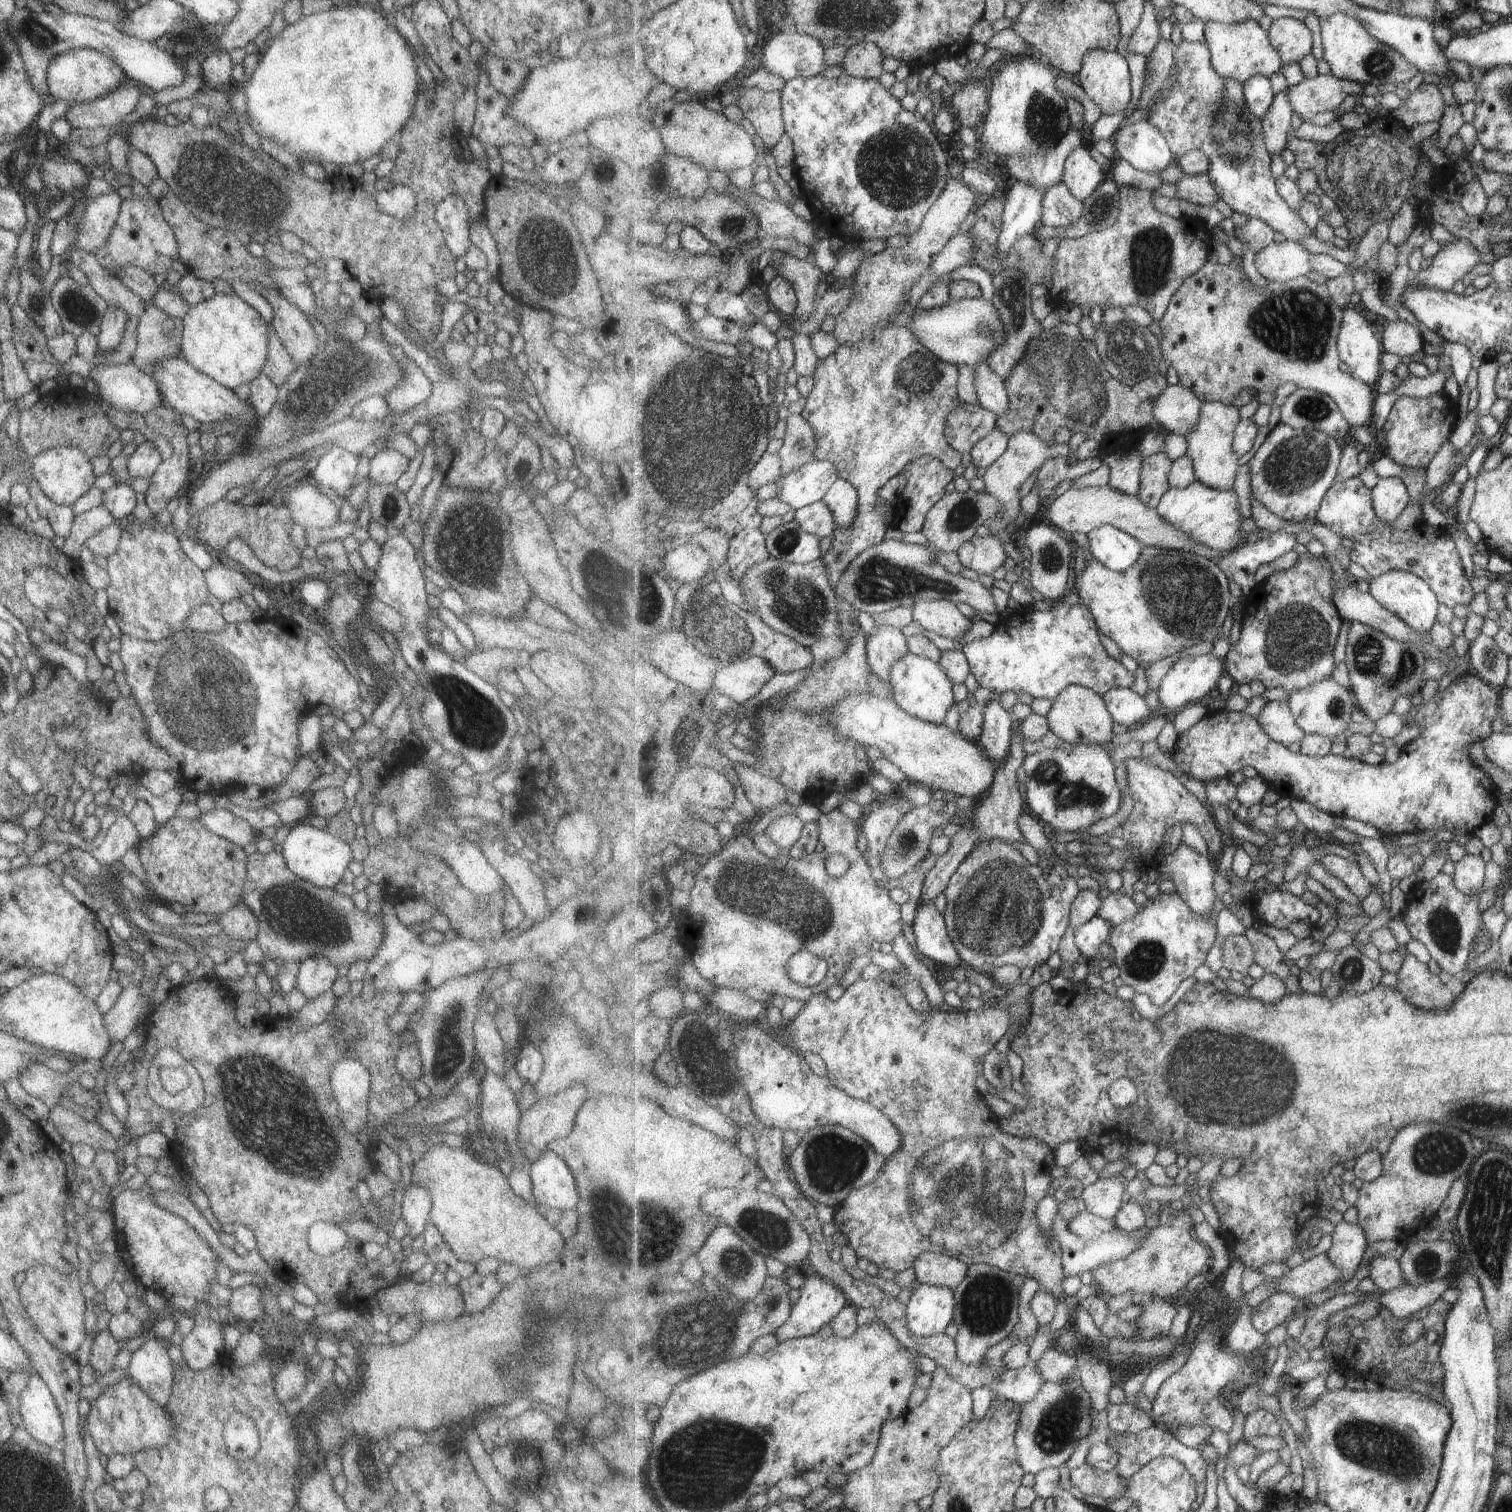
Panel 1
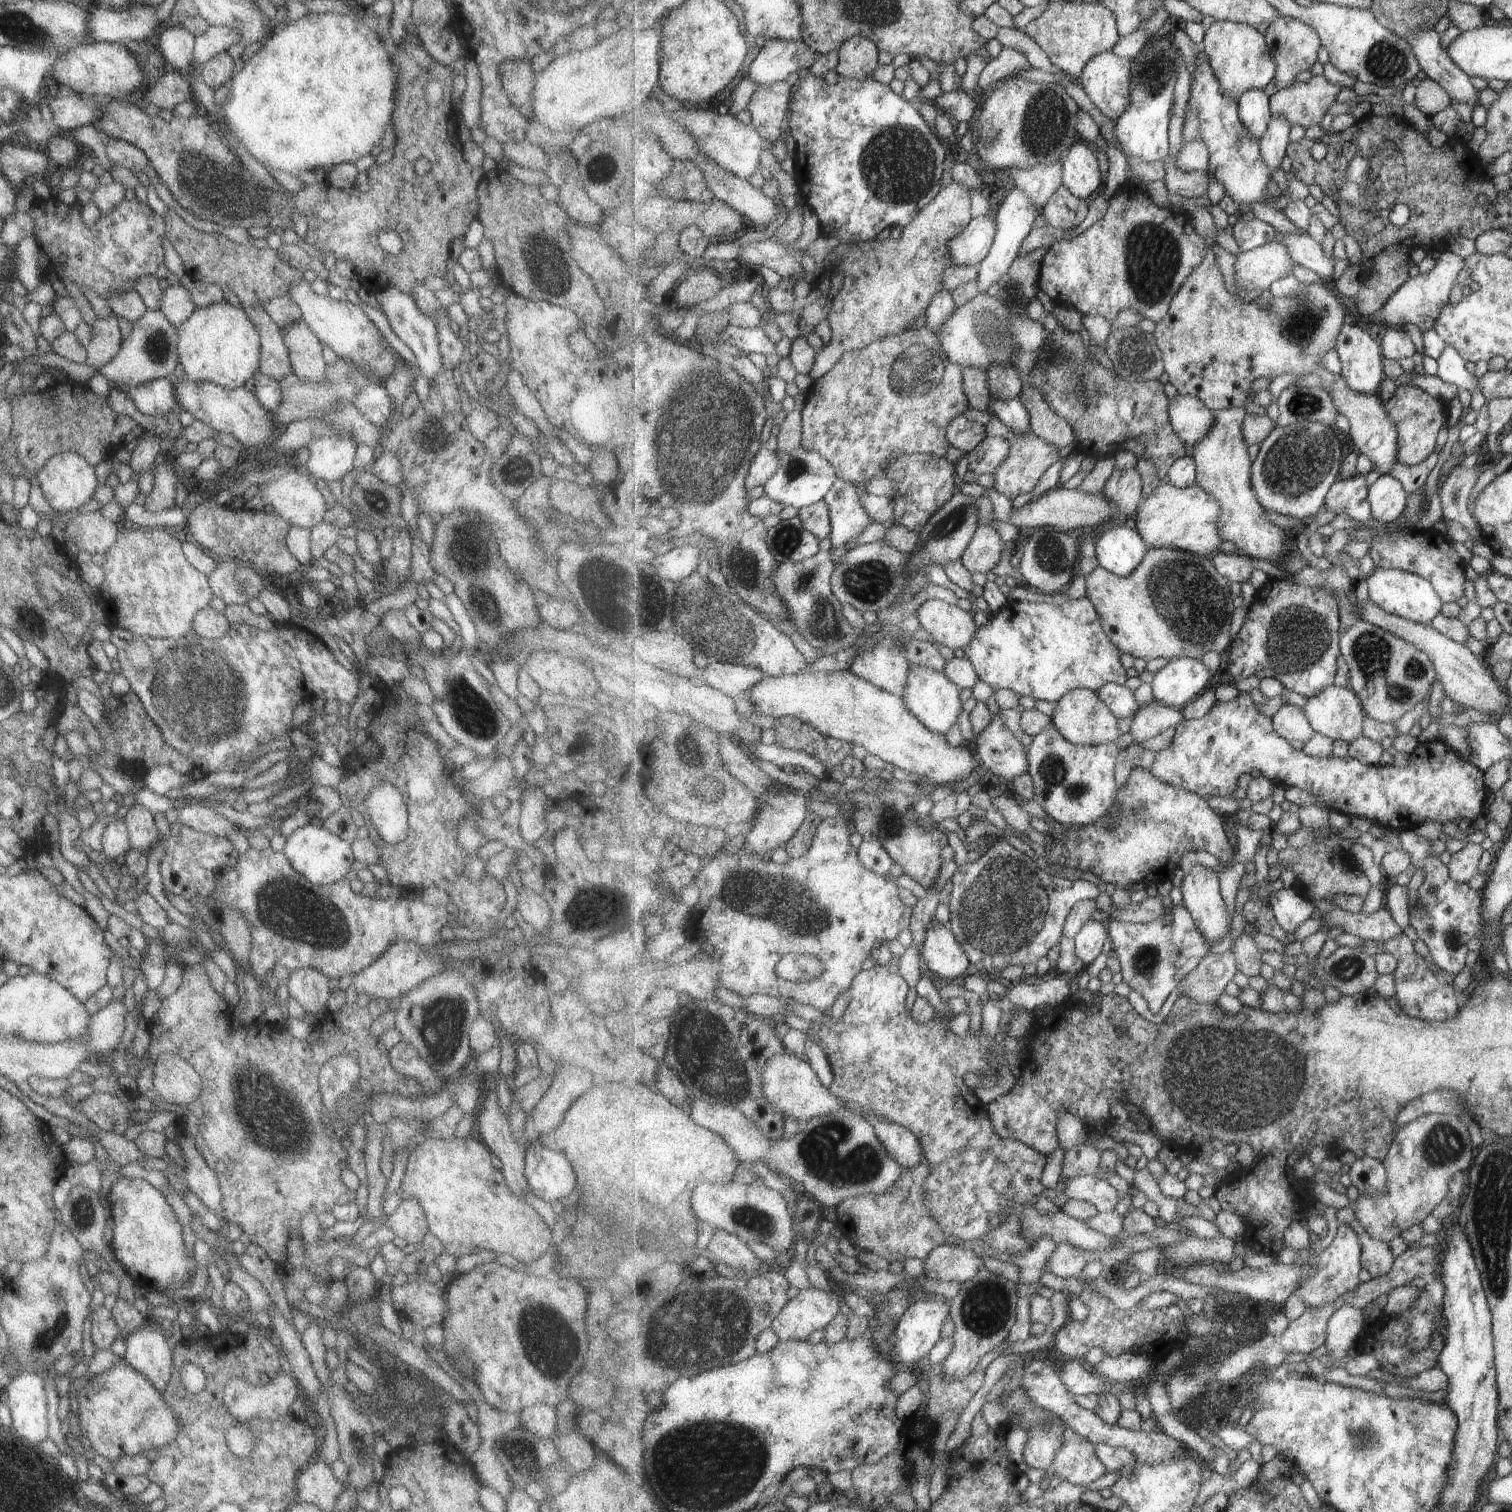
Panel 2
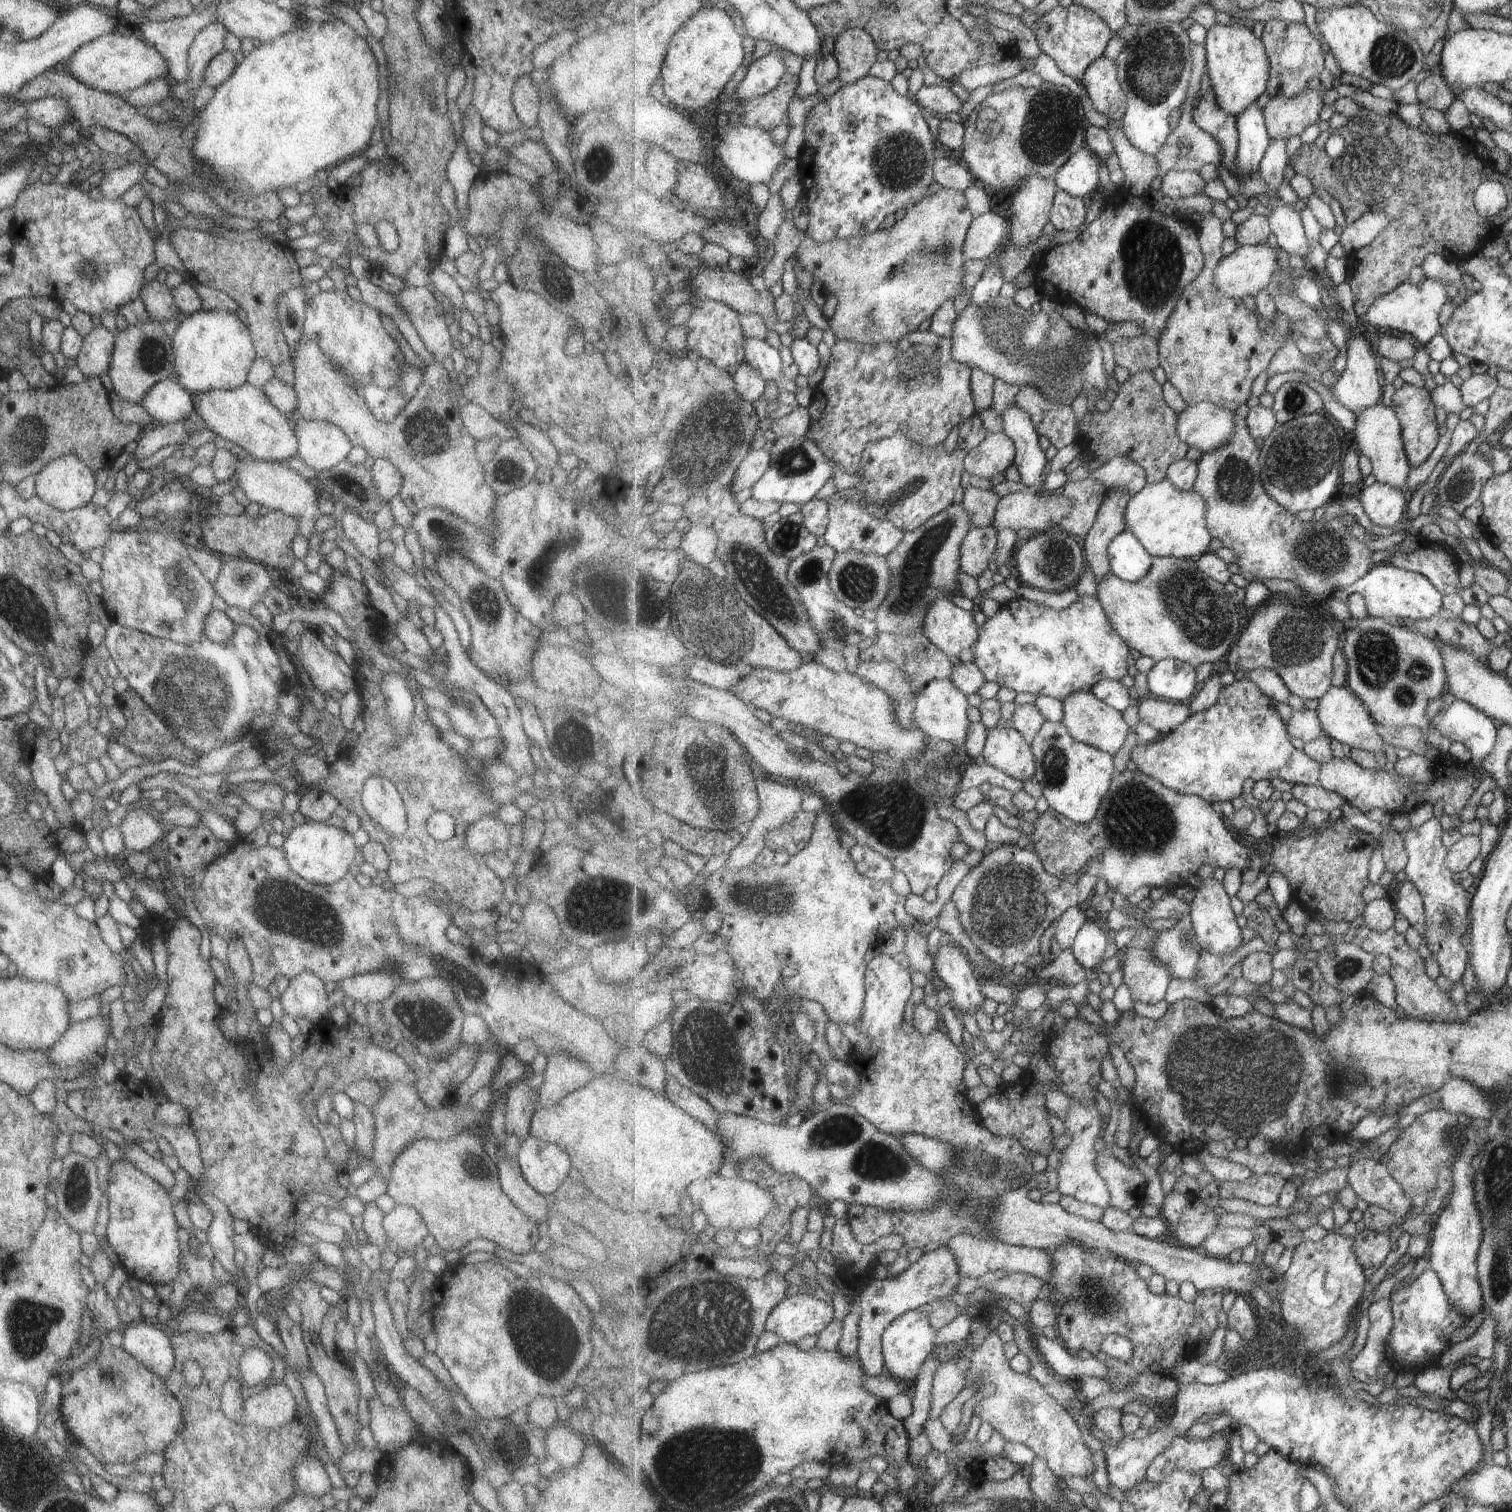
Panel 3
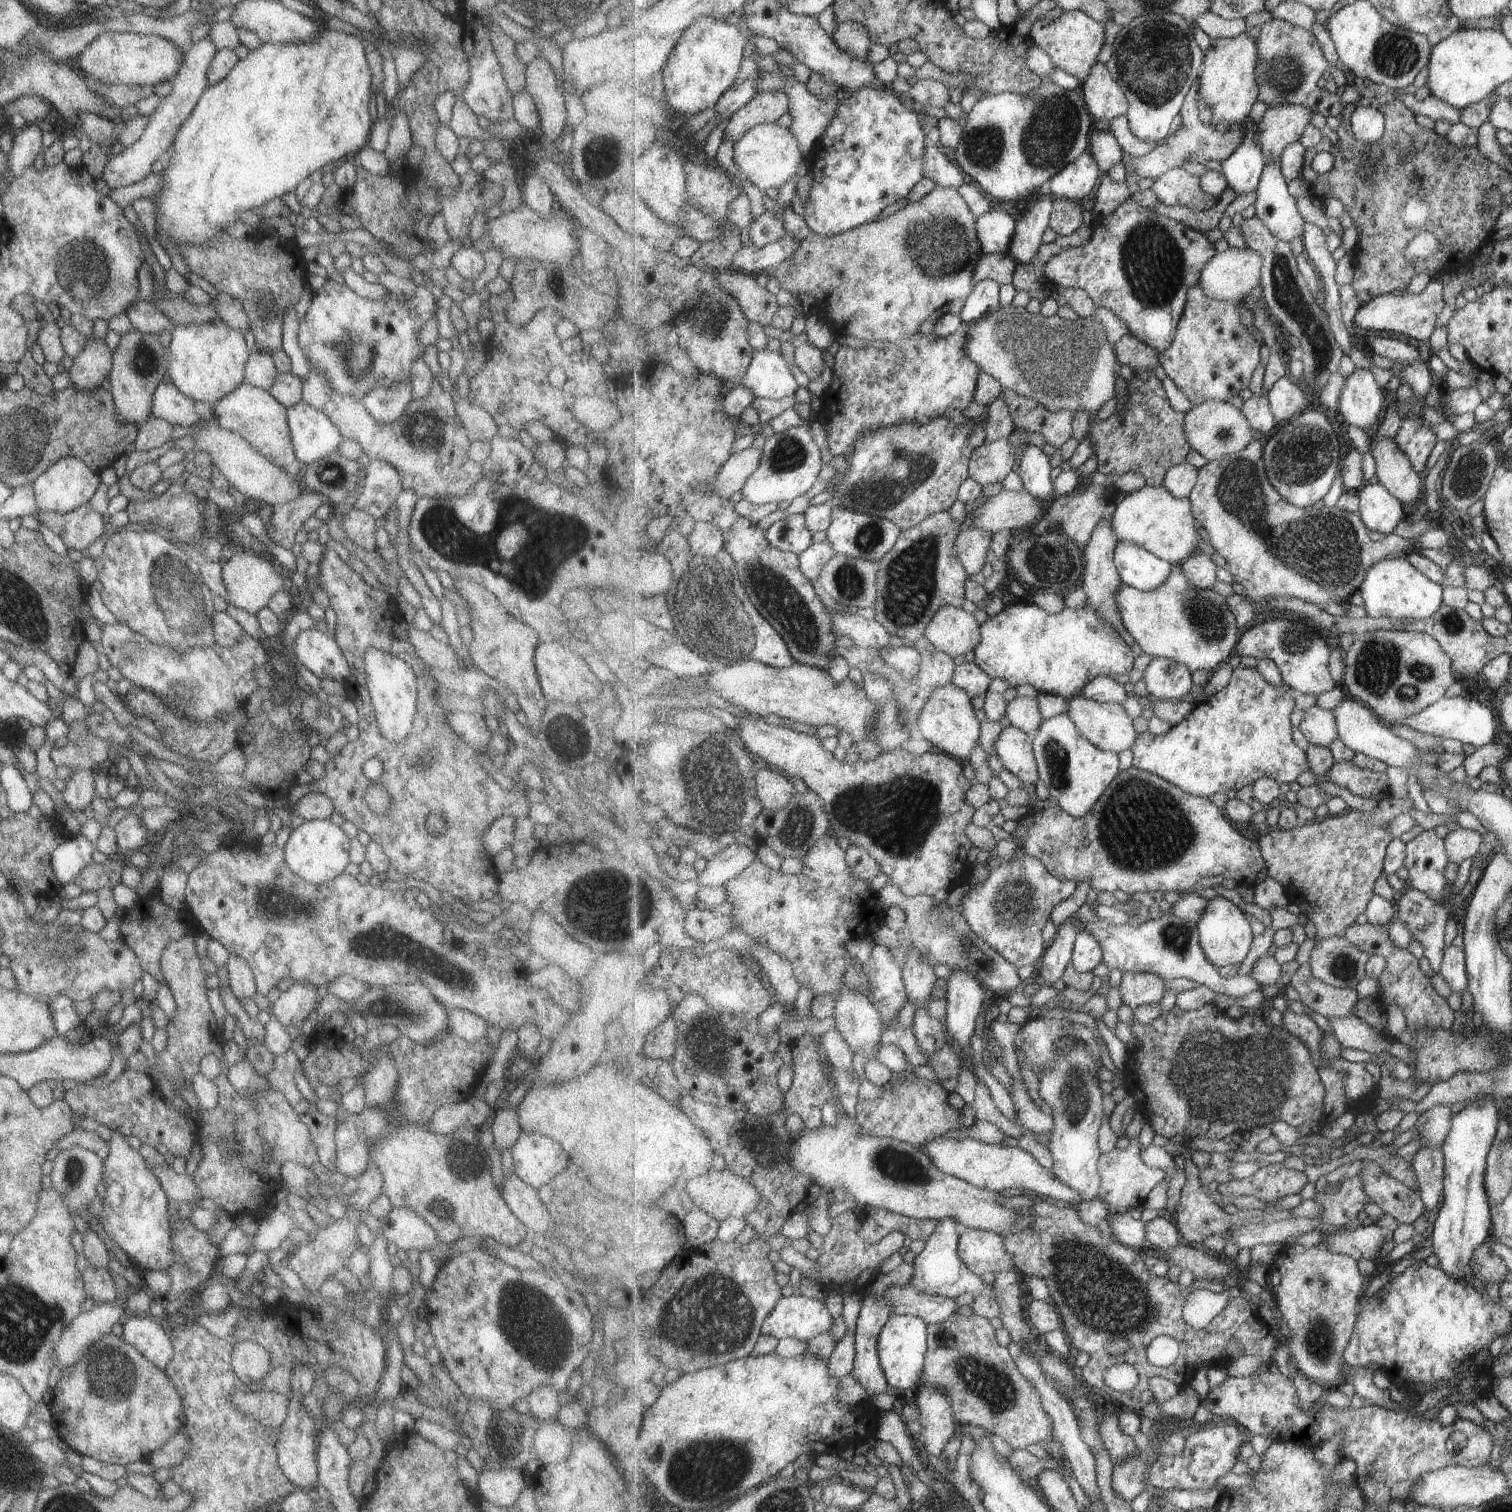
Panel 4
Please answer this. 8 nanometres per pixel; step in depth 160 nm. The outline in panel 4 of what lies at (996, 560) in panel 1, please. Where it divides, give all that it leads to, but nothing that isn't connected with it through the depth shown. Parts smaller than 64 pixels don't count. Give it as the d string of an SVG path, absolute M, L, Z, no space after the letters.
M974 526L959 534L955 542L955 552L958 553L959 561L970 576L979 574L988 563L987 556L991 552L991 540L993 540L991 532Z

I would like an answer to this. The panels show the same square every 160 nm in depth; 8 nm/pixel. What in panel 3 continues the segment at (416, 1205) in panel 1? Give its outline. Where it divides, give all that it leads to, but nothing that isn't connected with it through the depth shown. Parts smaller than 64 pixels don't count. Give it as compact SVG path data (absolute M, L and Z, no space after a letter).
M396 1205L387 1212L382 1219L382 1228L388 1242L394 1242L399 1253L412 1250L428 1236L421 1216L408 1205Z

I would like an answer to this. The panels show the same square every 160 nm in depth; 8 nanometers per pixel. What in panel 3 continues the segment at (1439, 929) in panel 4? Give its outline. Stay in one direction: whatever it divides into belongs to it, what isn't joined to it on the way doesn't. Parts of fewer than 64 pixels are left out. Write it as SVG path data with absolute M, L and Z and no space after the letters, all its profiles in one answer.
M1405 880L1400 884L1399 899L1396 904L1397 912L1415 928L1423 939L1428 937L1429 923L1425 916L1425 904L1421 892L1411 880Z

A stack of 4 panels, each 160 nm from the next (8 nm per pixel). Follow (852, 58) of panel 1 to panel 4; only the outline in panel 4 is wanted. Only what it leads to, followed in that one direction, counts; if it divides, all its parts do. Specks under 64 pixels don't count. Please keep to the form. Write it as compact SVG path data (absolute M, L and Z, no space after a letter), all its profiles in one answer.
M843 22L833 31L833 38L838 42L839 48L854 53L857 58L867 61L871 50L869 30L859 22Z

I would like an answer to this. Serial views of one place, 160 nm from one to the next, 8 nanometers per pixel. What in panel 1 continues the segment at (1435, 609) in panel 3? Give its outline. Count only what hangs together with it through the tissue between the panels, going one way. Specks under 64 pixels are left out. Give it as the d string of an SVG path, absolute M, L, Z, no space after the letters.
M1394 570L1368 581L1370 593L1385 608L1403 618L1417 632L1429 634L1435 623L1437 623L1441 604L1434 589L1430 587L1426 580L1423 580L1423 577L1407 571Z

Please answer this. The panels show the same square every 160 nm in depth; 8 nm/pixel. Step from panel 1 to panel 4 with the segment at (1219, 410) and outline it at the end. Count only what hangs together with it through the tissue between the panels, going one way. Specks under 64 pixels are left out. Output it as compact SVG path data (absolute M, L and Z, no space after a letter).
M1259 440L1251 442L1247 448L1235 455L1225 456L1213 462L1209 461L1205 466L1200 468L1198 472L1199 478L1197 486L1189 497L1194 516L1209 534L1209 544L1227 561L1226 569L1233 575L1234 580L1245 588L1245 596L1251 598L1255 604L1261 600L1266 602L1267 598L1271 597L1296 598L1306 603L1314 603L1319 606L1332 601L1347 601L1355 590L1359 590L1362 587L1363 582L1367 578L1367 572L1369 572L1377 562L1390 557L1409 556L1415 552L1414 547L1420 548L1419 543L1417 544L1415 539L1403 539L1395 534L1387 535L1379 542L1371 540L1371 538L1369 538L1370 529L1363 523L1359 513L1345 511L1336 506L1311 510L1311 508L1297 507L1287 502L1285 498L1279 494L1279 490L1274 488L1274 485L1271 484L1269 478L1267 478L1264 448Z

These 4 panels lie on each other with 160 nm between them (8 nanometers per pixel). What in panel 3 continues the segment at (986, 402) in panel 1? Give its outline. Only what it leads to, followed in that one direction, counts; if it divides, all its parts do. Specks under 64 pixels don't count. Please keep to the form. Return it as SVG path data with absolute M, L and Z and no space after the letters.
M1016 405L1011 406L1005 412L1003 416L1004 421L1004 434L1007 434L1013 440L1016 447L1016 460L1014 463L1017 465L1018 471L1020 472L1021 482L1033 488L1035 493L1046 494L1050 492L1044 492L1041 490L1043 488L1043 482L1045 482L1045 464L1050 463L1047 461L1047 456L1045 456L1045 451L1041 448L1041 438L1033 424L1031 416L1025 411L1018 408Z

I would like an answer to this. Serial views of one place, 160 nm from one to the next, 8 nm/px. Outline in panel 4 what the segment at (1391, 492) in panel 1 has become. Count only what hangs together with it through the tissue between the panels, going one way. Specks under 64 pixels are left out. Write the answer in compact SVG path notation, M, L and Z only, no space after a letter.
M1366 484L1366 488L1358 492L1360 499L1360 516L1363 523L1371 531L1383 533L1386 536L1395 532L1399 522L1407 520L1408 510L1383 484Z

